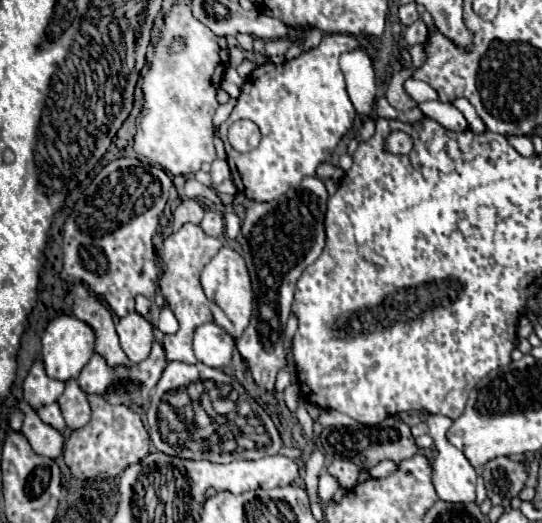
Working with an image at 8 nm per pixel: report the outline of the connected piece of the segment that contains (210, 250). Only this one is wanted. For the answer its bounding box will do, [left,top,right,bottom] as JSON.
[160,223,222,365]

